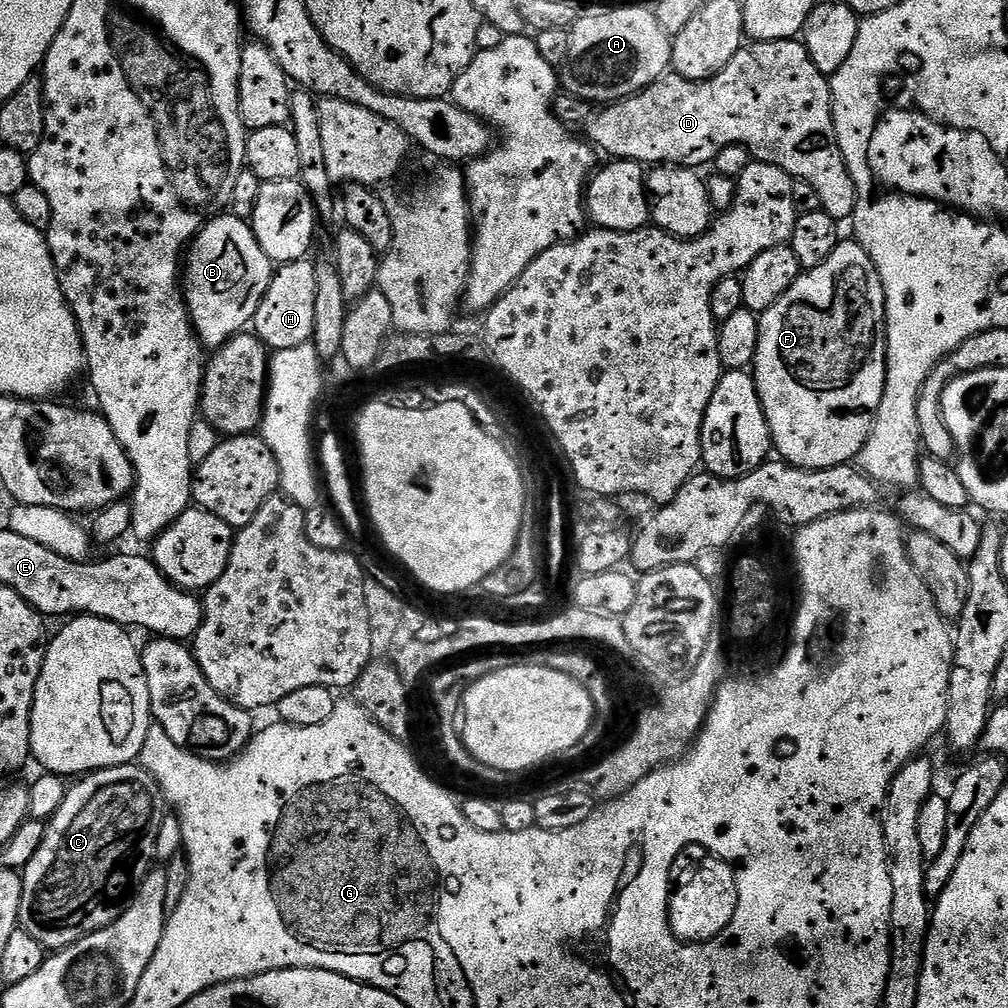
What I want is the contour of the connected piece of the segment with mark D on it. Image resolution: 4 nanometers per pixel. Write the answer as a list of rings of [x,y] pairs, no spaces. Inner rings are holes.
[[[799,39],[761,40],[759,42],[745,43],[744,47],[738,50],[738,54],[734,54],[734,58],[730,58],[728,65],[714,78],[709,80],[687,80],[675,74],[665,74],[659,76],[653,84],[646,86],[642,91],[635,92],[633,96],[628,96],[625,100],[617,100],[601,108],[604,109],[601,112],[599,109],[592,119],[587,122],[586,130],[588,130],[588,133],[586,133],[586,136],[603,155],[605,152],[608,158],[633,160],[645,166],[678,164],[682,168],[699,169],[701,167],[700,164],[711,165],[715,161],[716,155],[722,150],[726,150],[735,144],[742,144],[759,163],[778,166],[786,175],[792,177],[793,181],[800,182],[800,180],[805,180],[816,191],[816,196],[820,199],[819,207],[832,215],[837,222],[851,221],[856,215],[858,194],[854,186],[854,178],[846,166],[846,158],[840,149],[840,143],[836,137],[834,118],[832,117],[832,85],[829,77],[823,76],[818,70],[818,66],[814,66],[806,46]]]

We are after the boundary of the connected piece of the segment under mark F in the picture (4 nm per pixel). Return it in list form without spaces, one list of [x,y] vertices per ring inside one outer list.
[[[844,238],[826,262],[801,271],[794,286],[760,316],[754,375],[780,460],[794,467],[819,469],[851,465],[859,457],[872,435],[888,378],[885,314],[884,287],[876,264],[859,242]]]

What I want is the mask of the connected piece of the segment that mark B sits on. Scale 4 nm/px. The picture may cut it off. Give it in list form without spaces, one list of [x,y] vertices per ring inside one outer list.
[[[217,214],[201,228],[200,233],[196,235],[196,239],[192,241],[186,252],[186,263],[182,268],[182,291],[184,294],[184,302],[188,305],[188,315],[192,318],[192,327],[196,329],[196,335],[200,337],[201,345],[210,346],[209,349],[215,350],[224,344],[233,336],[241,335],[251,325],[254,314],[258,310],[258,306],[262,302],[262,298],[266,294],[266,290],[272,281],[274,265],[271,258],[262,250],[262,246],[258,246],[258,238],[252,233],[252,225],[247,220],[240,220],[237,216],[231,214]]]

